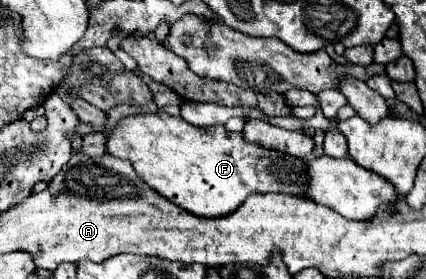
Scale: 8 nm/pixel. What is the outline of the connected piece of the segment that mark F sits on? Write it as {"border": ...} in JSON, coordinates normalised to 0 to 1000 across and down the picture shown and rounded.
{"border":[[[387,398],[289,419],[251,484],[246,505],[251,556],[303,570],[312,584],[317,620],[336,642],[359,685],[373,685],[401,728],[448,756],[453,771],[477,778],[519,778],[542,763],[542,749],[561,742],[589,692],[678,692],[716,706],[716,577],[678,556],[660,556],[650,541],[599,527],[594,513],[570,505],[566,477],[538,477],[523,448],[505,455],[458,455],[430,419],[401,419]]]}

